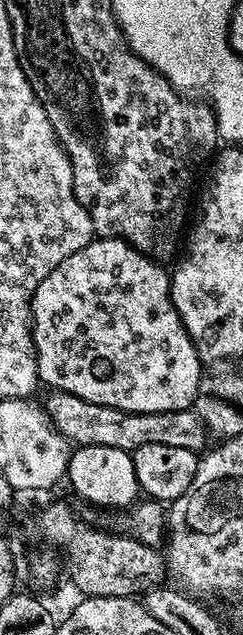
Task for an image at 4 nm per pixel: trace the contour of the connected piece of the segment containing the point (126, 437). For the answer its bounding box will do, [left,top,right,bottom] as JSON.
[44,390,207,454]

